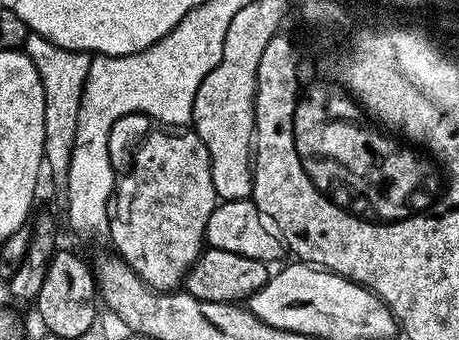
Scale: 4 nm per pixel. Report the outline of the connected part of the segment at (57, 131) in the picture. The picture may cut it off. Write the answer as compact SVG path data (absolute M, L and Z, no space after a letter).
M30 32L23 52L37 69L45 91L45 143L44 162L51 171L51 181L59 193L66 192L68 185L69 159L75 146L77 115L80 113L80 97L85 79L88 78L92 54L79 49L57 47L51 40Z

